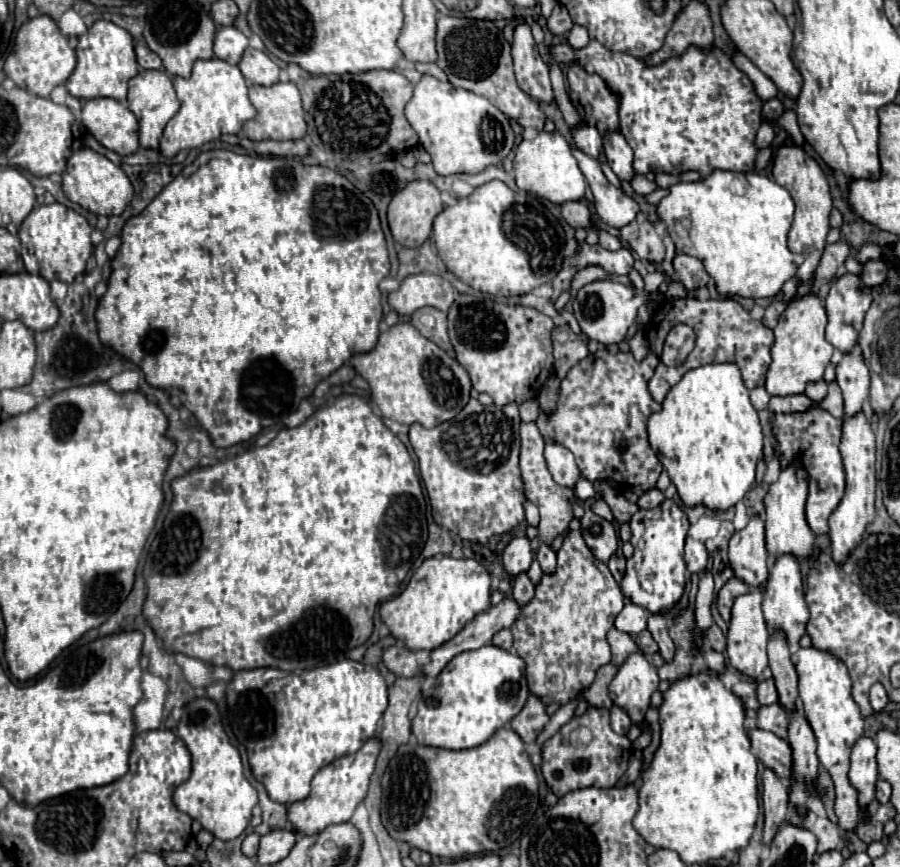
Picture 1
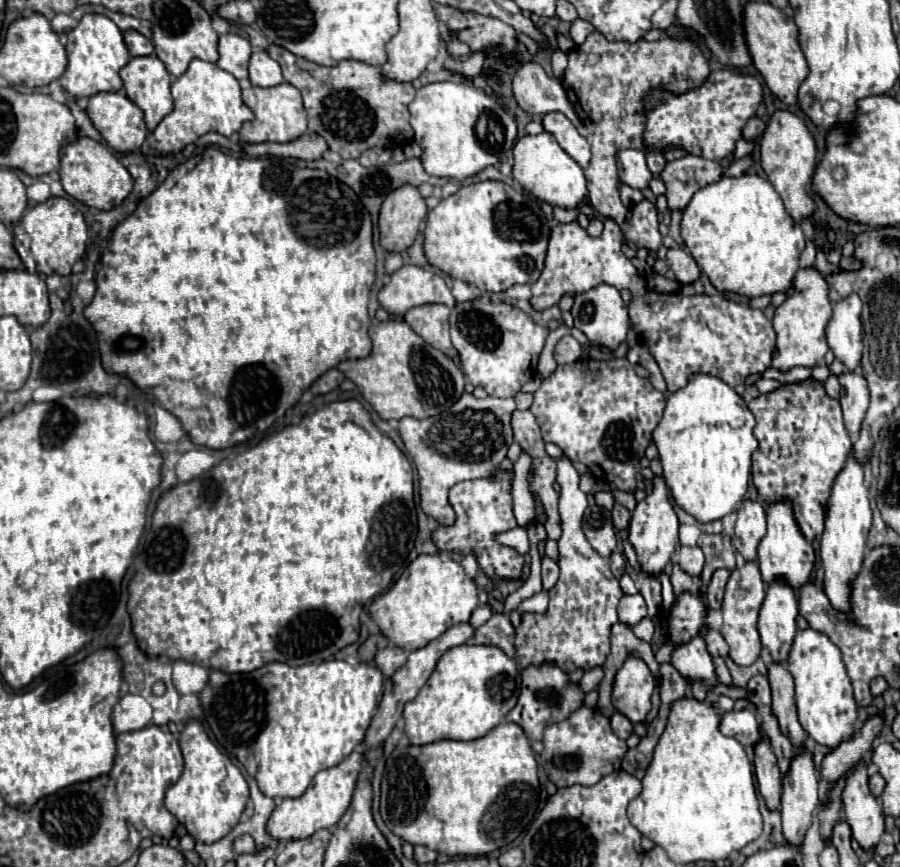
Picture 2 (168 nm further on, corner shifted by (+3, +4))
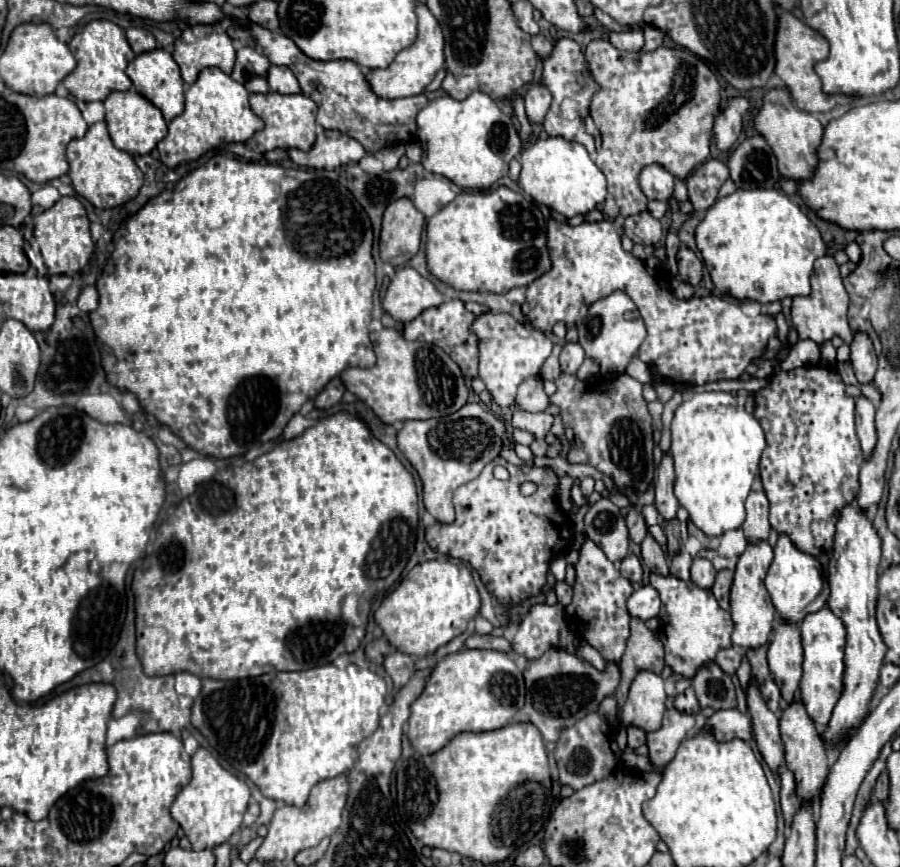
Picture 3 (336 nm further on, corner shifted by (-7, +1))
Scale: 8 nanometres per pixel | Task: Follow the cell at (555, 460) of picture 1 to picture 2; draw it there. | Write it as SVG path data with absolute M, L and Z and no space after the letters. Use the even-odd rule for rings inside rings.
M545 445L545 451L557 463L557 483L561 485L561 497L559 497L559 515L563 527L563 535L559 539L561 577L557 585L549 591L549 609L545 615L523 613L521 625L517 627L517 635L515 635L515 649L517 649L517 659L521 661L523 667L541 665L543 661L555 661L561 669L569 673L577 667L583 667L587 671L591 667L603 665L603 661L607 659L609 635L611 635L611 627L617 623L617 603L623 597L623 591L619 587L619 579L615 579L609 569L609 563L589 545L589 541L581 531L581 517L583 511L587 509L587 495L579 489L579 473L575 471L571 461L563 455L563 451L557 445Z

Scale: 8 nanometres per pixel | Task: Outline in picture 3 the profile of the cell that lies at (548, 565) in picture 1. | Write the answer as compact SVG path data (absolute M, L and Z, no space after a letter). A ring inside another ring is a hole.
M565 580L555 584L555 594L557 594L559 604L563 604L563 606L567 606L571 602L571 598L573 598L573 590L571 590L571 586Z

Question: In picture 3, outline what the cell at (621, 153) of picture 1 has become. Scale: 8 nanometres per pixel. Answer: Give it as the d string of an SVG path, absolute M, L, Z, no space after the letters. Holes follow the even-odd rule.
M649 164L639 174L639 186L649 200L669 200L673 194L673 174L661 164Z

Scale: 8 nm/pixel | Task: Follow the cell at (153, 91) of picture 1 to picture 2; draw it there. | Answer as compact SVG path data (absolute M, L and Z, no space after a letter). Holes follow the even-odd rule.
M157 55L133 57L121 71L127 97L145 113L147 129L153 131L159 121L173 111L171 75Z

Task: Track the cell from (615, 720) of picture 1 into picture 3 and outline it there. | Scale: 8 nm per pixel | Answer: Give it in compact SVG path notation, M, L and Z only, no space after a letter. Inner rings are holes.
M629 726L627 728L627 734L629 734L629 748L637 748L641 744L645 744L645 732L637 726Z

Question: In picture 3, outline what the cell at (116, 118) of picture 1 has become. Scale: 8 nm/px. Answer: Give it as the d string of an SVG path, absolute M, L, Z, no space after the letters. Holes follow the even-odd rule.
M135 88L125 90L125 92L111 92L105 98L105 122L111 134L111 140L117 148L137 156L137 154L149 154L159 140L165 138L167 132L167 122L163 120L163 114L159 108L155 108L147 98L143 98Z

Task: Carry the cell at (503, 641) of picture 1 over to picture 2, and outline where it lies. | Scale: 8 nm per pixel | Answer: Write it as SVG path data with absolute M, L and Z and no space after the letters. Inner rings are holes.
M493 613L485 625L475 629L471 643L473 645L495 645L503 649L505 653L509 653L513 649L513 639L515 639L515 629L511 621L501 613Z

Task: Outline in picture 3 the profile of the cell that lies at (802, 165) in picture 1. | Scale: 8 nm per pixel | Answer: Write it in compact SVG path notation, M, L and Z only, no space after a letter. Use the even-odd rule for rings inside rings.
M773 88L765 94L763 98L763 108L755 116L755 128L765 136L767 144L771 146L775 158L777 158L777 168L779 174L787 180L809 180L815 176L817 170L817 148L823 138L823 126L821 122L811 116L809 112L799 110L789 92L785 88Z

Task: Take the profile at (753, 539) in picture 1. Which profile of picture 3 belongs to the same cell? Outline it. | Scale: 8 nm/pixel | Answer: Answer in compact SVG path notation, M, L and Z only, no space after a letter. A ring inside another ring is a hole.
M751 492L747 502L745 502L745 508L747 508L747 518L741 526L741 530L745 532L745 536L751 536L749 542L755 544L755 542L763 542L769 538L771 534L771 524L769 524L769 502L767 502L767 496L763 492Z

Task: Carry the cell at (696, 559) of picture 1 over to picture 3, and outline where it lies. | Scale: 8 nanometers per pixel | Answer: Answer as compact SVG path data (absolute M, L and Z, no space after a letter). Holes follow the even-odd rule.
M693 558L691 564L691 580L699 586L699 588L711 588L713 580L715 580L715 568L707 558Z

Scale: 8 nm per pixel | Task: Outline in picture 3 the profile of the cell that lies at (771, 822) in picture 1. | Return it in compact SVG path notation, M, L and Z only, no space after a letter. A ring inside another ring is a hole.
M751 684L747 690L747 706L753 720L753 736L757 740L757 748L773 774L777 774L785 762L785 748L779 736L779 720L767 708L755 684Z

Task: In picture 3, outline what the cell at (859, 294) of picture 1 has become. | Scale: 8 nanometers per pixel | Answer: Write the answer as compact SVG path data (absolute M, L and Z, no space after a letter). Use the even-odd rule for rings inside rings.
M857 330L851 342L851 366L859 382L871 382L877 370L877 356L867 332Z

